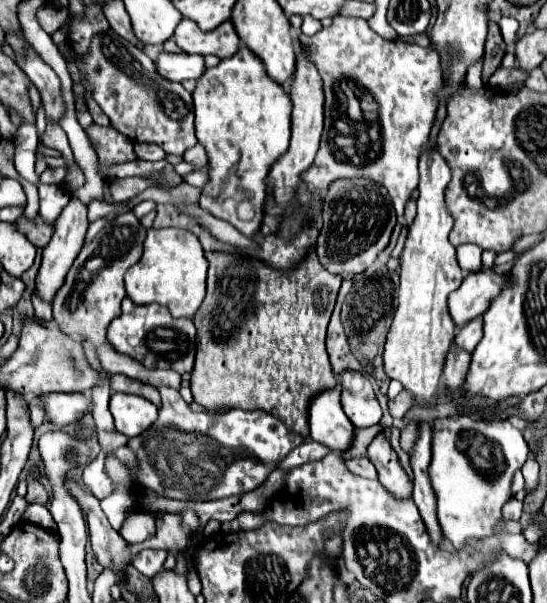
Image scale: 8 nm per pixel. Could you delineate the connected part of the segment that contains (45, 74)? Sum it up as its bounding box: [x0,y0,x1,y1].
[16,51,64,121]

